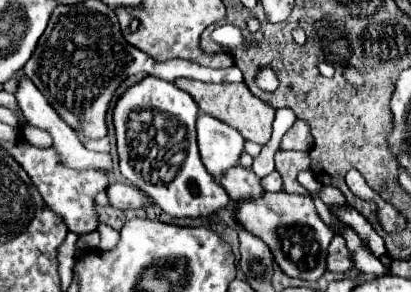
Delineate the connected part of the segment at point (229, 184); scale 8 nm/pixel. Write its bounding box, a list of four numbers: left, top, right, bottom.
[220,167,264,199]

